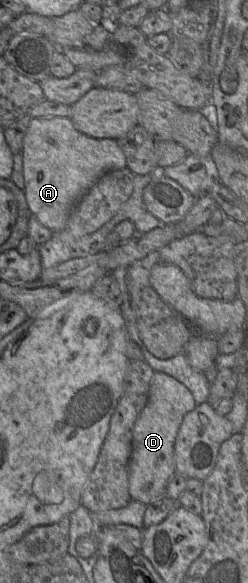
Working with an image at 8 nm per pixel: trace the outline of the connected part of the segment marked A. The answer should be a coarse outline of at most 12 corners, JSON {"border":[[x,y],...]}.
{"border":[[69,117],[32,118],[24,193],[60,232],[105,173],[127,167],[116,139]]}

